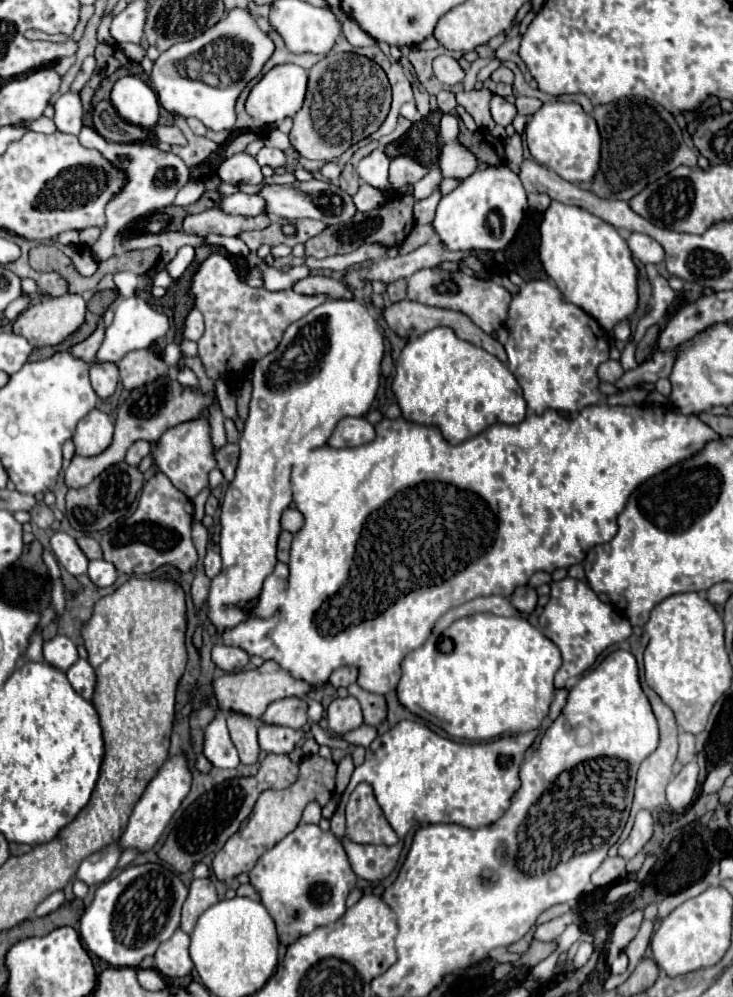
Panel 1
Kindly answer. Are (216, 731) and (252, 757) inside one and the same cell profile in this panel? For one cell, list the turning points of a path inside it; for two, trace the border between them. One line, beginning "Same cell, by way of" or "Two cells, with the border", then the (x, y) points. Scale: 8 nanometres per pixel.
Two cells, with the border (224, 715), (227, 721), (227, 728), (229, 729), (229, 734), (232, 743), (234, 743), (235, 748), (238, 750), (238, 755), (241, 764)

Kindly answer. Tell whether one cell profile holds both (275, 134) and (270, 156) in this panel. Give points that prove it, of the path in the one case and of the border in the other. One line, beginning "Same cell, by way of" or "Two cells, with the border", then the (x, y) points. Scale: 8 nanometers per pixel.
Two cells, with the border (265, 146), (275, 147), (288, 153)

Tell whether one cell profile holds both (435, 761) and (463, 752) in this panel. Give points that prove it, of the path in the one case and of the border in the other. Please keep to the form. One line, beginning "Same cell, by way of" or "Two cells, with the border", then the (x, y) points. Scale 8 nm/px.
Same cell, by way of (444, 757), (448, 748)

